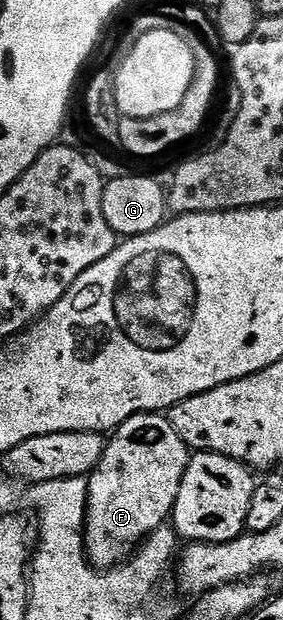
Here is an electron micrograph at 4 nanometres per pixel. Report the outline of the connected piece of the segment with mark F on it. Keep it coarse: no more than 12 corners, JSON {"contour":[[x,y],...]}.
{"contour":[[166,414],[115,428],[83,550],[116,567],[168,522],[189,448]]}

